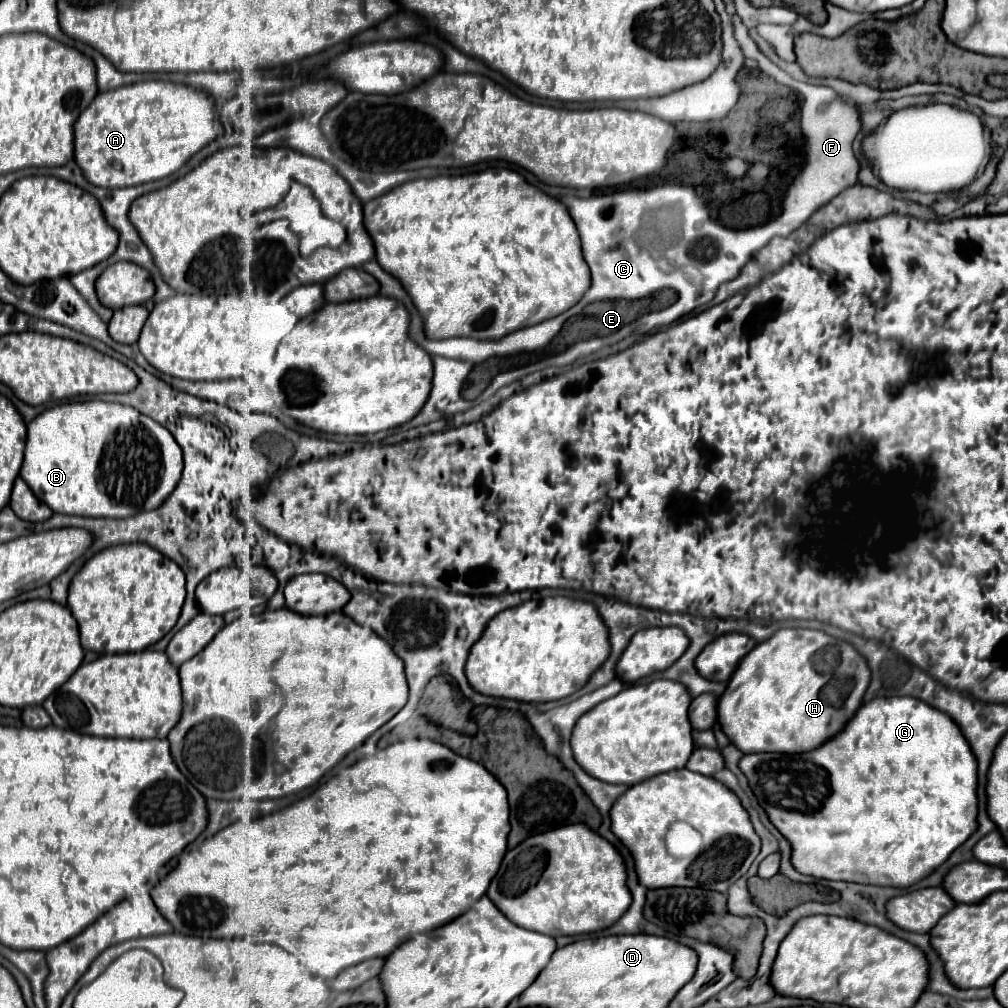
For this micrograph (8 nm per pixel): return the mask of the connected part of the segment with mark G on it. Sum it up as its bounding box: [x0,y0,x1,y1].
[739,698,977,888]

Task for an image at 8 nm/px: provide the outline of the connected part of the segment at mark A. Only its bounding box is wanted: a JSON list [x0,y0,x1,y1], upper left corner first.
[75,80,225,188]

